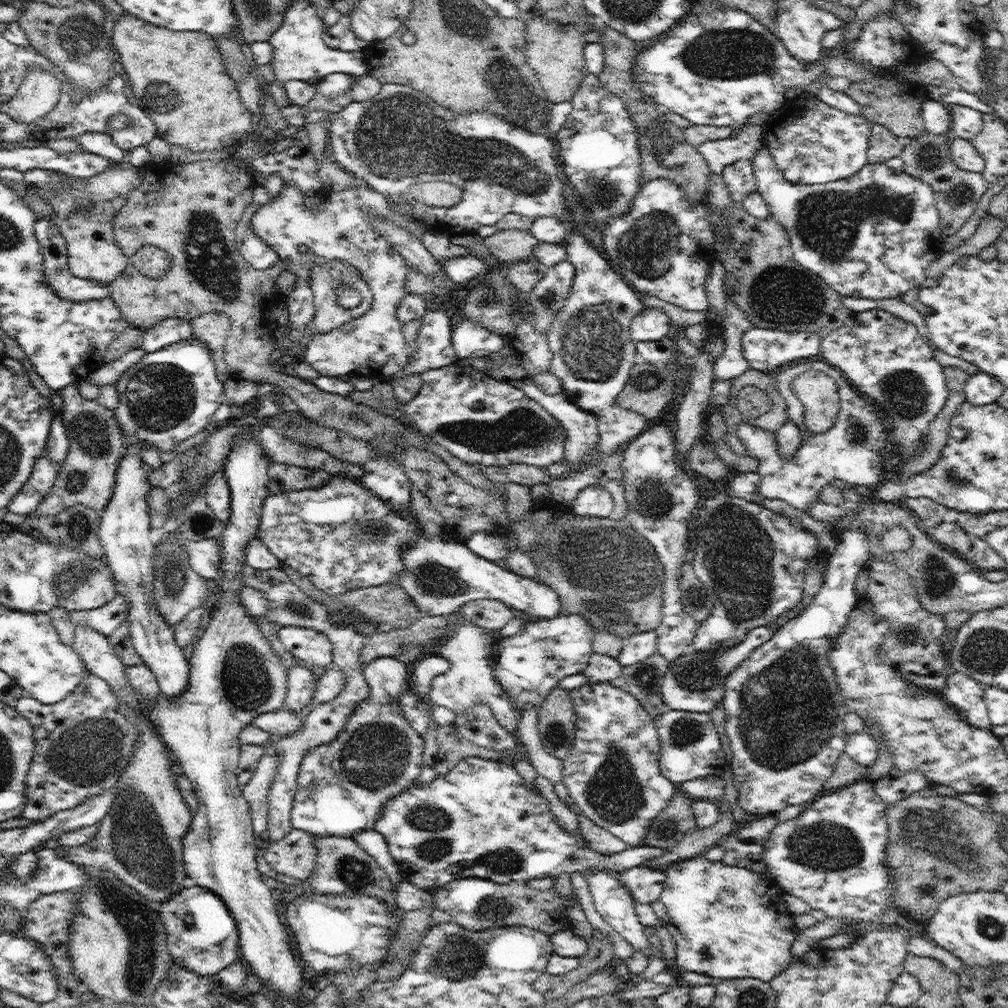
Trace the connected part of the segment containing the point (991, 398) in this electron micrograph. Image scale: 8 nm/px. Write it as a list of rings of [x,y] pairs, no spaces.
[[[979,370],[978,373],[969,375],[963,393],[970,404],[984,406],[996,403],[1004,389],[1002,382]]]

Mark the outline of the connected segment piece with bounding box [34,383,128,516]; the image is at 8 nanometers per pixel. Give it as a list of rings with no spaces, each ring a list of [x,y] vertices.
[[[77,383],[60,390],[63,398],[61,423],[66,429],[69,448],[61,464],[52,490],[42,499],[34,512],[37,516],[56,516],[75,504],[93,508],[101,513],[111,499],[121,460],[127,454],[125,434],[115,417],[115,410],[102,406],[97,400],[84,398]]]

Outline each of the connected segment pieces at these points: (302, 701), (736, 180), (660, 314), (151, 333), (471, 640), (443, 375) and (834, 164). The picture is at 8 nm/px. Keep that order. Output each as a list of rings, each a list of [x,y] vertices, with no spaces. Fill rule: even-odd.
[[[296,664],[288,672],[288,689],[284,699],[284,709],[298,713],[312,703],[317,686],[314,673]]]
[[[749,160],[732,163],[723,171],[722,178],[726,182],[727,190],[730,191],[732,201],[738,206],[750,193],[756,192],[756,178]]]
[[[644,309],[631,322],[631,339],[636,341],[660,340],[667,335],[673,335],[673,324],[666,312],[660,309]]]
[[[176,317],[165,318],[156,324],[156,326],[145,330],[141,348],[146,353],[156,352],[175,342],[187,342],[192,336],[191,334],[191,321]]]
[[[464,623],[455,626],[453,635],[448,642],[432,645],[433,654],[448,659],[452,665],[450,670],[444,675],[439,675],[432,681],[432,691],[430,691],[428,702],[431,706],[440,706],[450,709],[455,715],[468,713],[470,707],[476,703],[486,703],[490,711],[500,723],[520,744],[519,723],[520,710],[512,706],[511,696],[502,689],[500,684],[496,684],[492,676],[492,651],[497,644],[497,638],[485,628],[472,623]]]
[[[454,362],[442,368],[427,370],[421,374],[423,379],[420,392],[410,401],[401,402],[406,418],[423,433],[434,438],[435,442],[446,448],[456,458],[479,466],[506,466],[513,462],[547,468],[565,458],[567,434],[564,427],[544,407],[509,382],[492,378],[478,369],[462,366]]]
[[[801,94],[786,99],[778,110],[769,113],[763,142],[788,182],[797,186],[826,184],[850,178],[868,163],[872,123],[862,114],[848,114],[822,102],[816,95]]]

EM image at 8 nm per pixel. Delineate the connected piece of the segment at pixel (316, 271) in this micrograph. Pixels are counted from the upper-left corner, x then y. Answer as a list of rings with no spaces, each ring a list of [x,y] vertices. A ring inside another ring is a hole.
[[[319,262],[311,270],[311,280],[309,285],[313,290],[313,304],[316,308],[316,315],[309,324],[309,330],[315,330],[315,332],[330,332],[333,328],[340,328],[343,324],[364,316],[368,313],[370,307],[372,307],[373,294],[369,289],[369,286],[365,283],[365,280],[361,277],[359,270],[352,268],[347,262]],[[342,285],[348,285],[352,289],[360,291],[362,294],[362,300],[359,306],[356,306],[355,310],[342,308],[338,304],[337,290],[335,288],[342,287]]]

